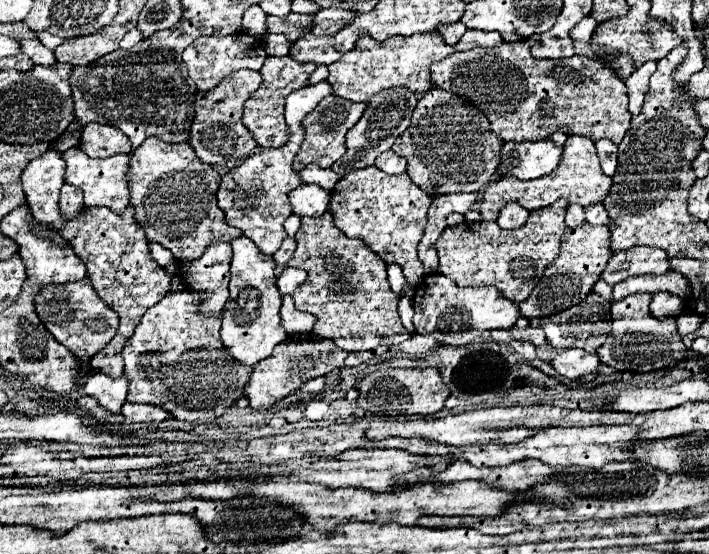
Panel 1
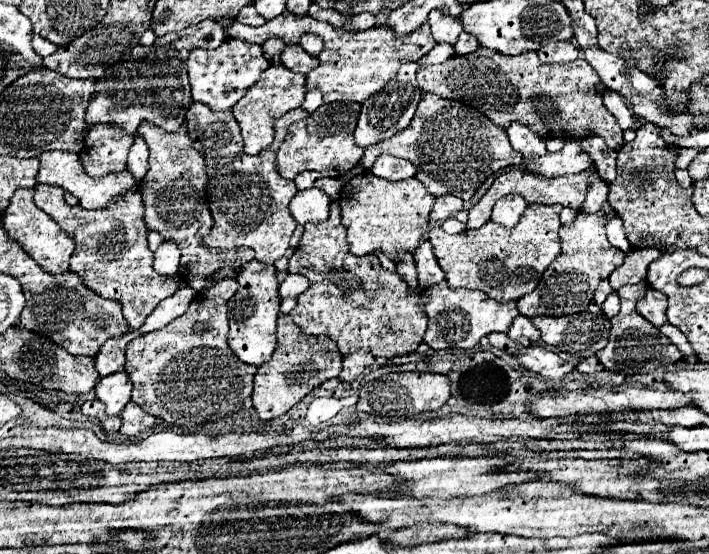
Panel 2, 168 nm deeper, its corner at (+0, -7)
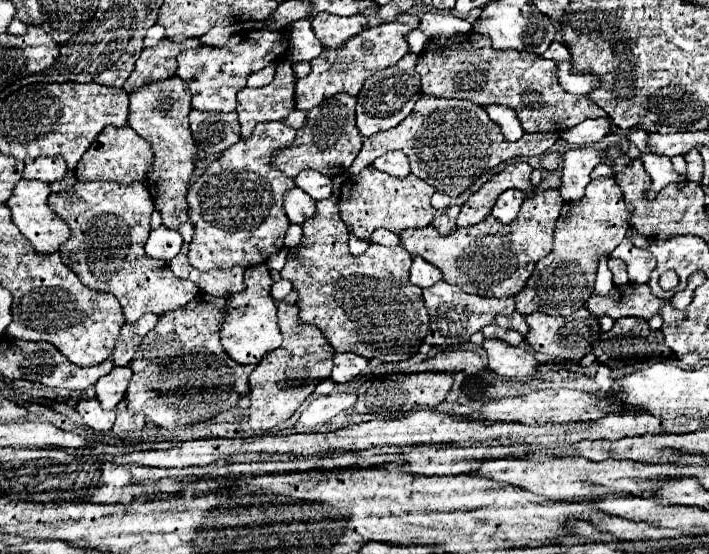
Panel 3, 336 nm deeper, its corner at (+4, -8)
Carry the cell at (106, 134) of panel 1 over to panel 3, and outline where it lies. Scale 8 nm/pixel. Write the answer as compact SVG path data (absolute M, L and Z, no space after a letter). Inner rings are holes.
M108 126L100 132L100 136L96 136L92 146L84 152L74 174L82 182L88 182L88 180L110 180L110 182L122 182L122 184L144 182L146 174L152 170L152 160L154 156L152 156L150 144L144 138L140 138L130 126L124 126L124 128Z

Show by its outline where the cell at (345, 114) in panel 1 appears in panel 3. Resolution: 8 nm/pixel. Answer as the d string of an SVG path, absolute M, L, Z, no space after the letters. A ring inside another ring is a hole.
M340 92L340 94L324 100L320 106L312 108L308 112L306 128L298 130L296 140L290 148L280 150L274 156L274 164L290 178L294 178L298 172L308 170L308 168L318 170L330 178L344 174L362 148L362 134L356 128L354 106L356 106L356 98L346 92Z

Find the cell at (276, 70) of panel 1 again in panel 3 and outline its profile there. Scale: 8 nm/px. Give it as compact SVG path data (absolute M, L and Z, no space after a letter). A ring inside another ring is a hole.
M288 60L276 66L274 80L264 88L242 88L238 92L238 120L242 138L248 138L256 124L284 120L294 110L296 76Z

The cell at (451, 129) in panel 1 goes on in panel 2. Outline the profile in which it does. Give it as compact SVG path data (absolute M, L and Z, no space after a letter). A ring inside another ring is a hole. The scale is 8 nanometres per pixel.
M426 93L418 103L416 115L408 129L366 149L362 157L364 167L370 169L372 163L384 153L408 159L416 167L416 179L420 179L434 197L456 195L464 201L470 201L488 177L522 161L522 155L516 155L512 149L508 135L498 129L484 113L460 101L442 99L430 93Z

